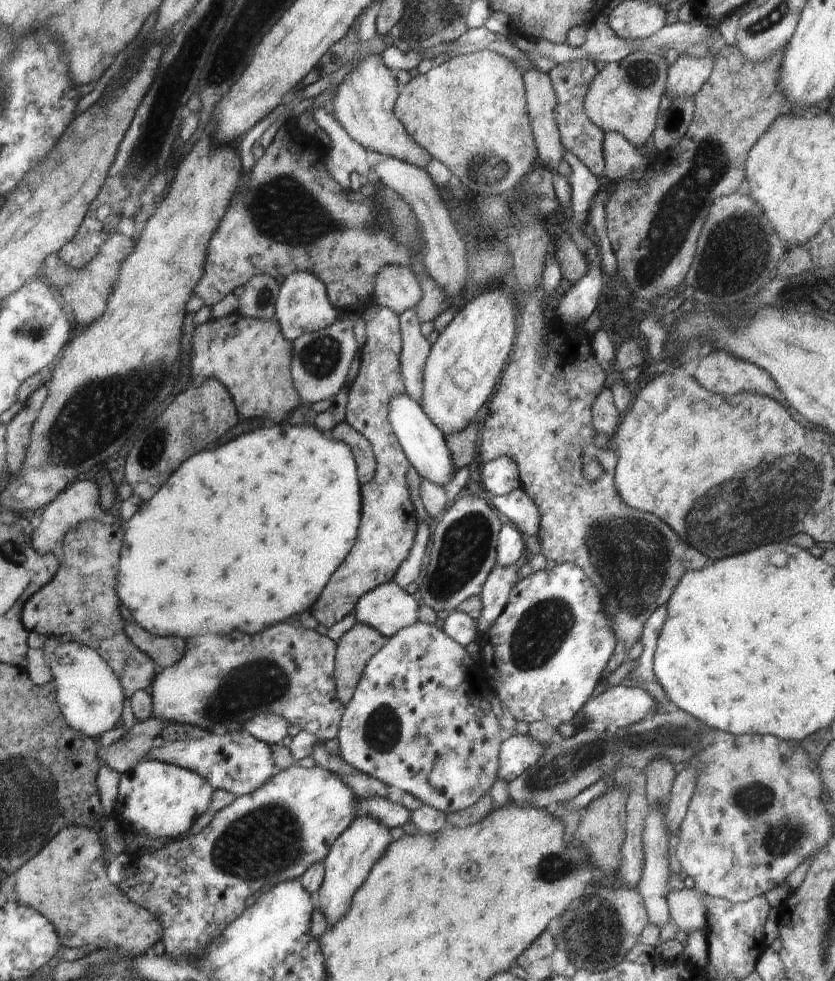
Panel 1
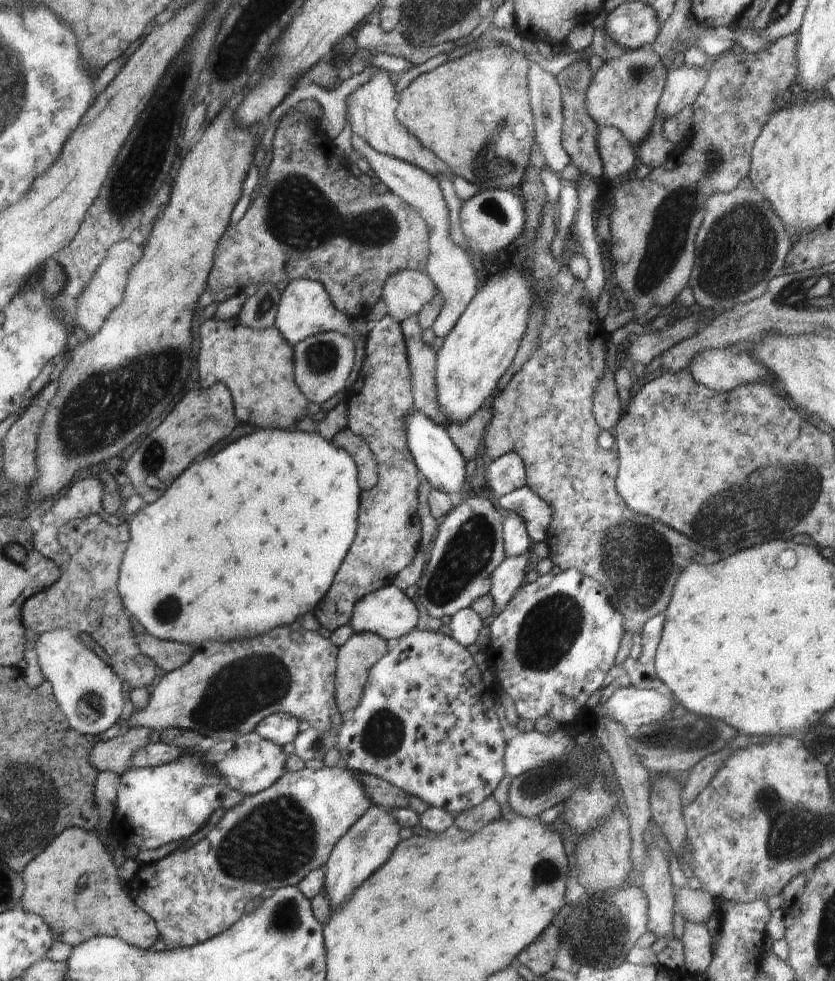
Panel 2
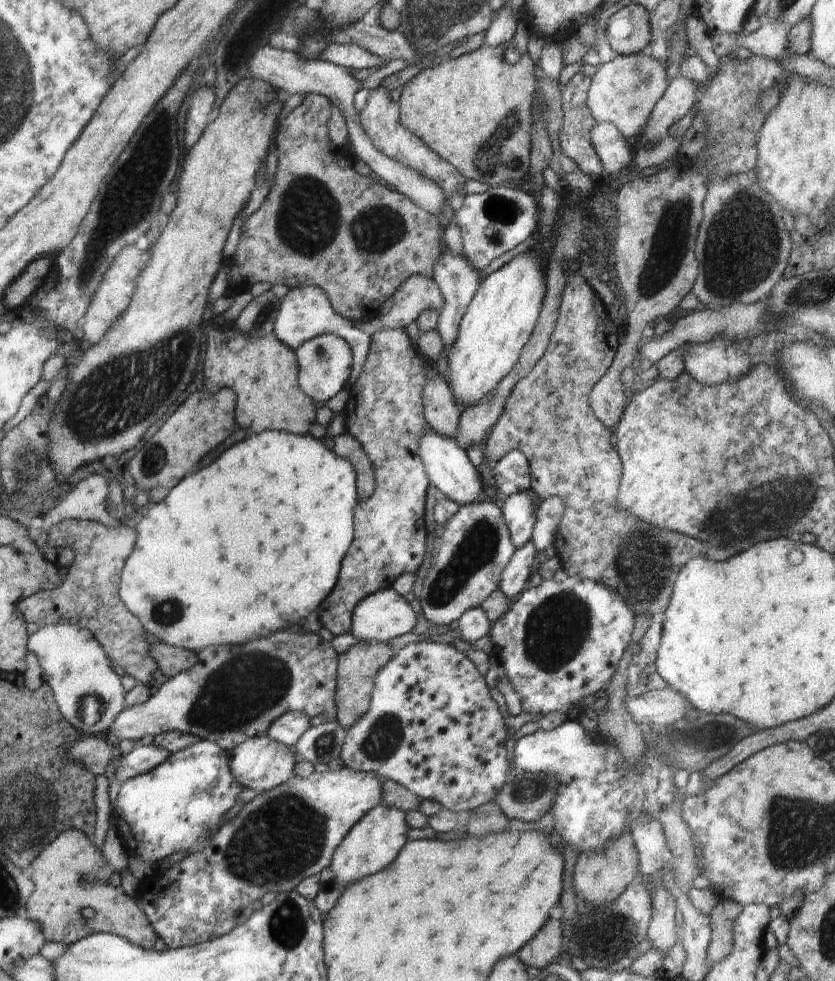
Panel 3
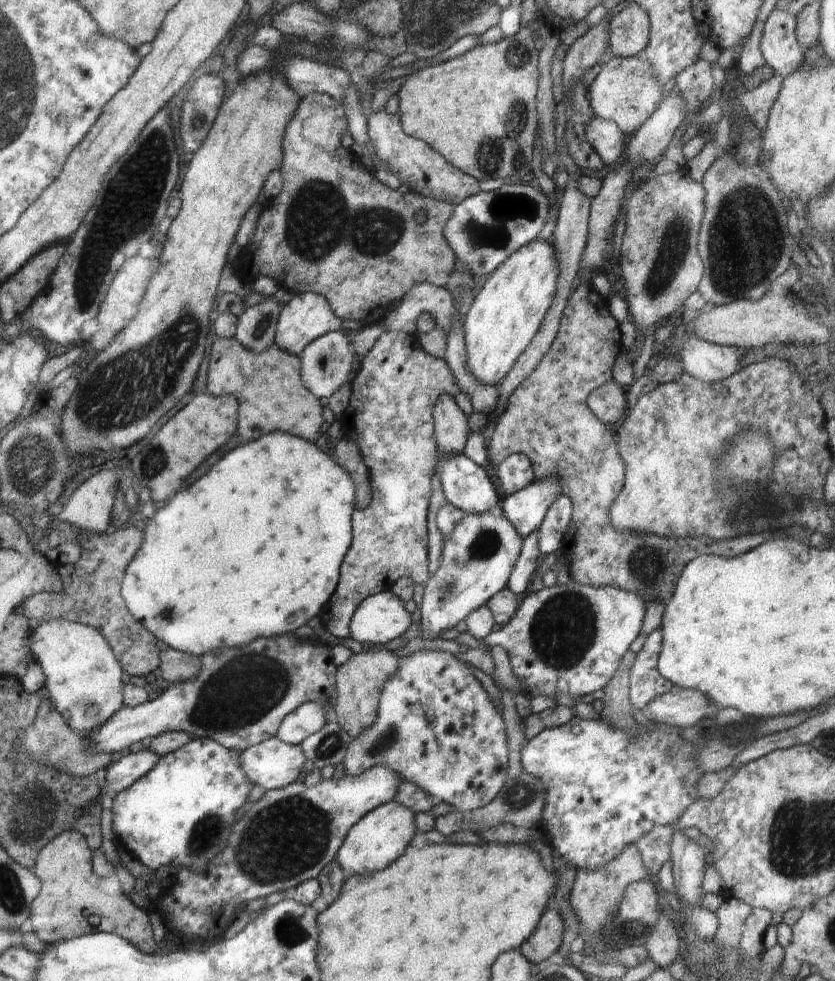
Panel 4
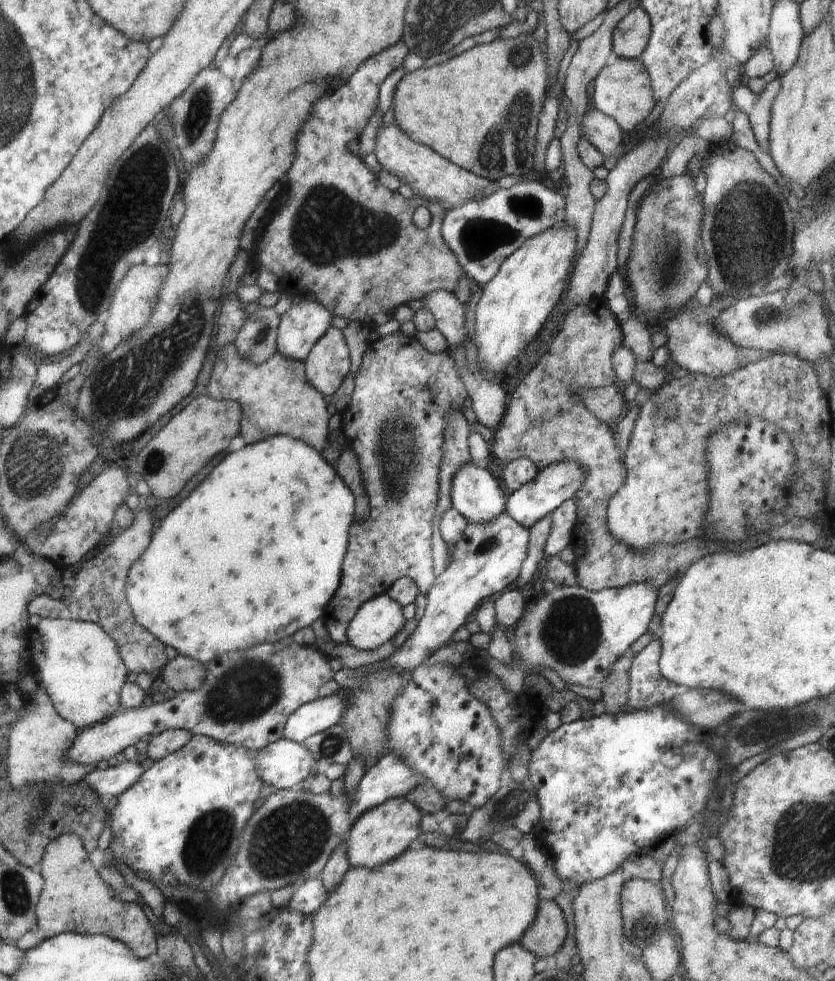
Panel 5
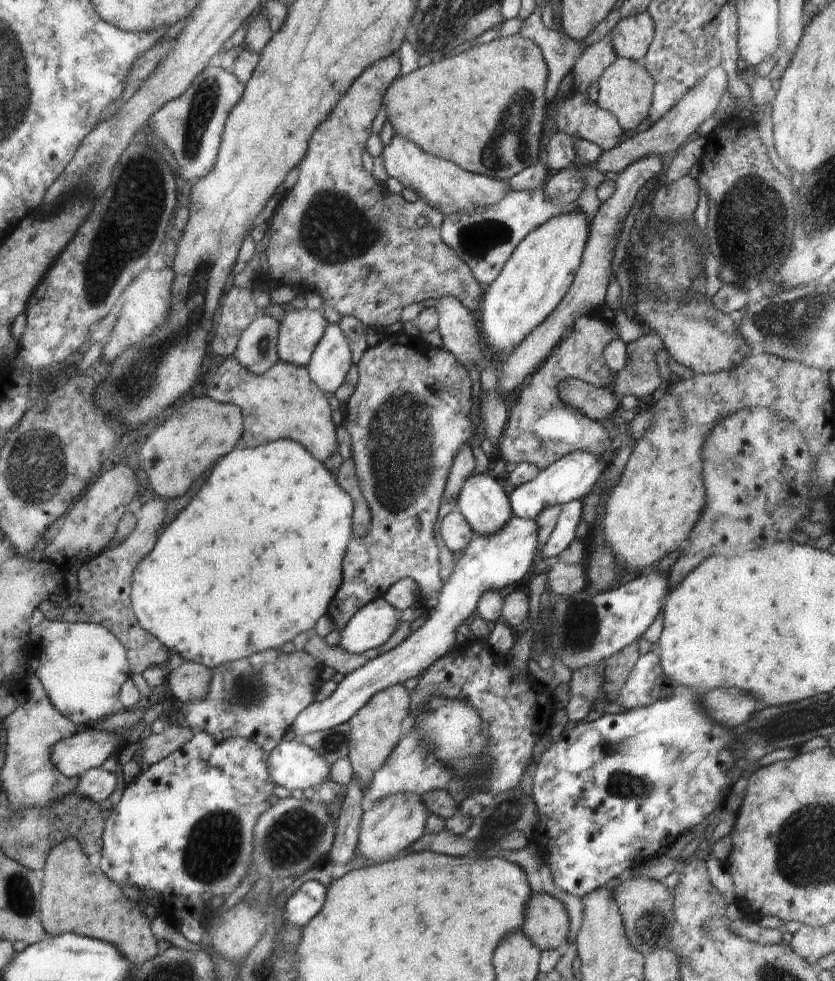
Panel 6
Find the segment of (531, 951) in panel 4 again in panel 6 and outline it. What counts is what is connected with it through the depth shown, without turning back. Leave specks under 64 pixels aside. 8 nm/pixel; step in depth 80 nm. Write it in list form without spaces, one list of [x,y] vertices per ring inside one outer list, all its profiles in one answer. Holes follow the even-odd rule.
[[[532,892],[520,929],[543,952],[563,948],[572,934],[569,924],[563,903],[548,893]]]

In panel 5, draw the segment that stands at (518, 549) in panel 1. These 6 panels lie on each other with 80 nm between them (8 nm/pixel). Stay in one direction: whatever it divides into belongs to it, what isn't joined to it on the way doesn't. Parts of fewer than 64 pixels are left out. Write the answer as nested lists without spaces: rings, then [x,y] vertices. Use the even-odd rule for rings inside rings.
[[[560,461],[544,467],[534,480],[523,484],[505,502],[505,512],[522,526],[531,528],[540,518],[556,510],[563,502],[572,499],[587,479],[587,470],[578,461]]]

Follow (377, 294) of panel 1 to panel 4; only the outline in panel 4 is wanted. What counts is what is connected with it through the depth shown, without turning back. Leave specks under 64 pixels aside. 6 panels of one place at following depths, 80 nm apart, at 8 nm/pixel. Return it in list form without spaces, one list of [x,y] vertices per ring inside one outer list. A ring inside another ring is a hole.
[[[422,283],[412,287],[400,300],[400,306],[378,320],[377,324],[385,330],[416,334],[415,324],[422,313],[430,313],[445,333],[453,330],[457,300],[448,288]]]

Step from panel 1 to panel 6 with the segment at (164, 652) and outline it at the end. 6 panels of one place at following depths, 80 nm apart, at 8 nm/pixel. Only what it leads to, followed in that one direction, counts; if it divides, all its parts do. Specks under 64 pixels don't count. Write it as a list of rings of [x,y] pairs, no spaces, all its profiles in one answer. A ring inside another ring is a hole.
[[[184,661],[167,676],[177,703],[193,703],[206,698],[213,674],[202,663]]]

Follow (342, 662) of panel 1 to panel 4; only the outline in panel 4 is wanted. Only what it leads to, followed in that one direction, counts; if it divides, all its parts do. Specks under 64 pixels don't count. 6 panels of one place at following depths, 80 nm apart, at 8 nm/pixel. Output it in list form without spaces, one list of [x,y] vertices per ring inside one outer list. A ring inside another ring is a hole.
[[[378,650],[378,652],[354,653],[350,659],[339,668],[338,698],[334,712],[338,724],[355,739],[362,731],[370,728],[377,719],[379,698],[385,681],[397,673],[400,665],[398,658],[392,651]]]

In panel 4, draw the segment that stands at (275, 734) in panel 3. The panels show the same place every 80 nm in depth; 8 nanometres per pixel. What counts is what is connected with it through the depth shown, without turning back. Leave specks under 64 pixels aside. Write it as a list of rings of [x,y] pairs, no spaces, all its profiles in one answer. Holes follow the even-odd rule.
[[[313,702],[300,705],[294,713],[280,723],[276,737],[284,742],[300,745],[301,742],[321,729],[328,721],[328,704]]]

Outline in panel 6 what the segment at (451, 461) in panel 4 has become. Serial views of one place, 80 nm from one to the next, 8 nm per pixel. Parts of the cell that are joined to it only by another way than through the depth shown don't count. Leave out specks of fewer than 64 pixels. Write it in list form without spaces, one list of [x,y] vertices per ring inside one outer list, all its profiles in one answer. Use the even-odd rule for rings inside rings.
[[[487,472],[467,479],[458,495],[458,508],[479,535],[495,535],[514,516],[508,495]]]

